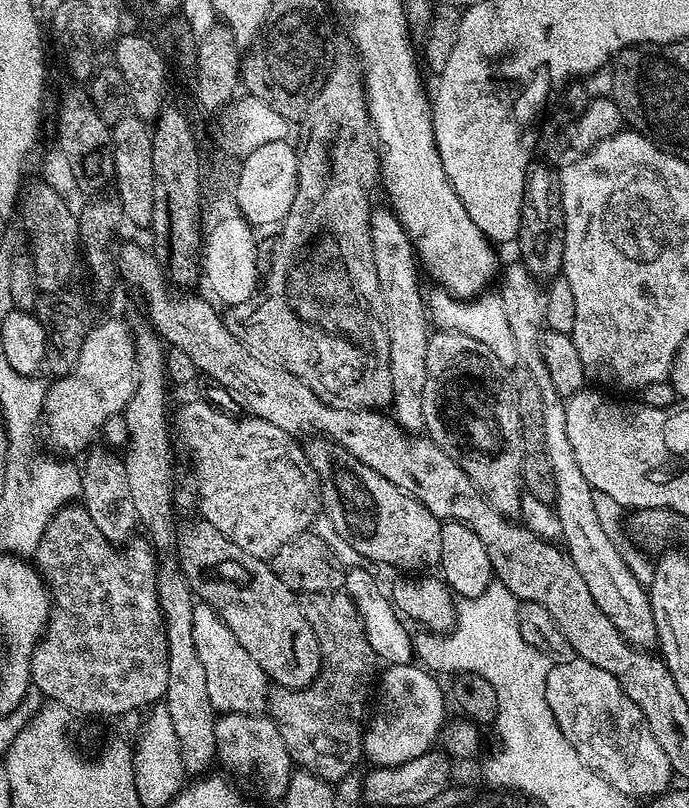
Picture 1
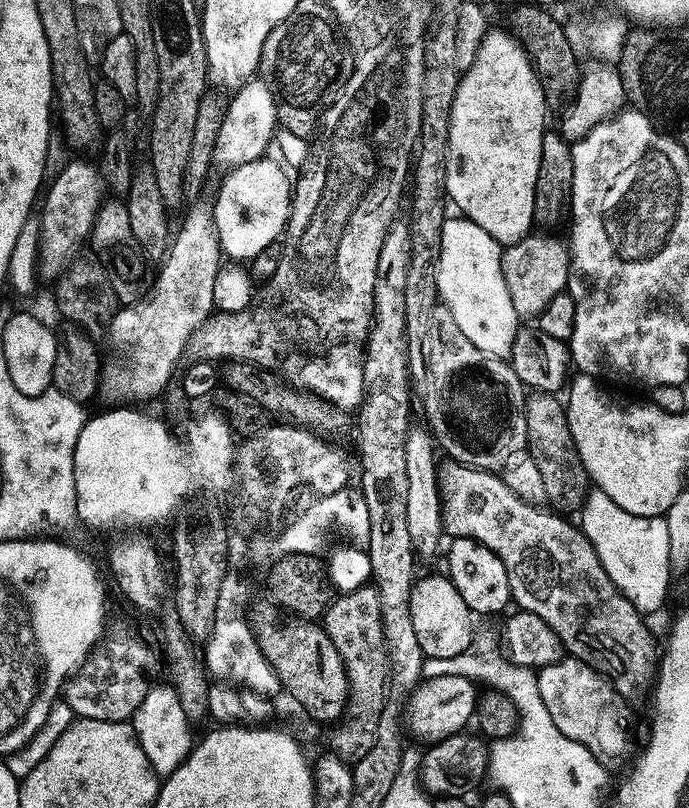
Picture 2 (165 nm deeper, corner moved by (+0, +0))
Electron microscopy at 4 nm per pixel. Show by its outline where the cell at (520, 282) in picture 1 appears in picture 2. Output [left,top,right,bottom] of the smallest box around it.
[501,230,570,318]

